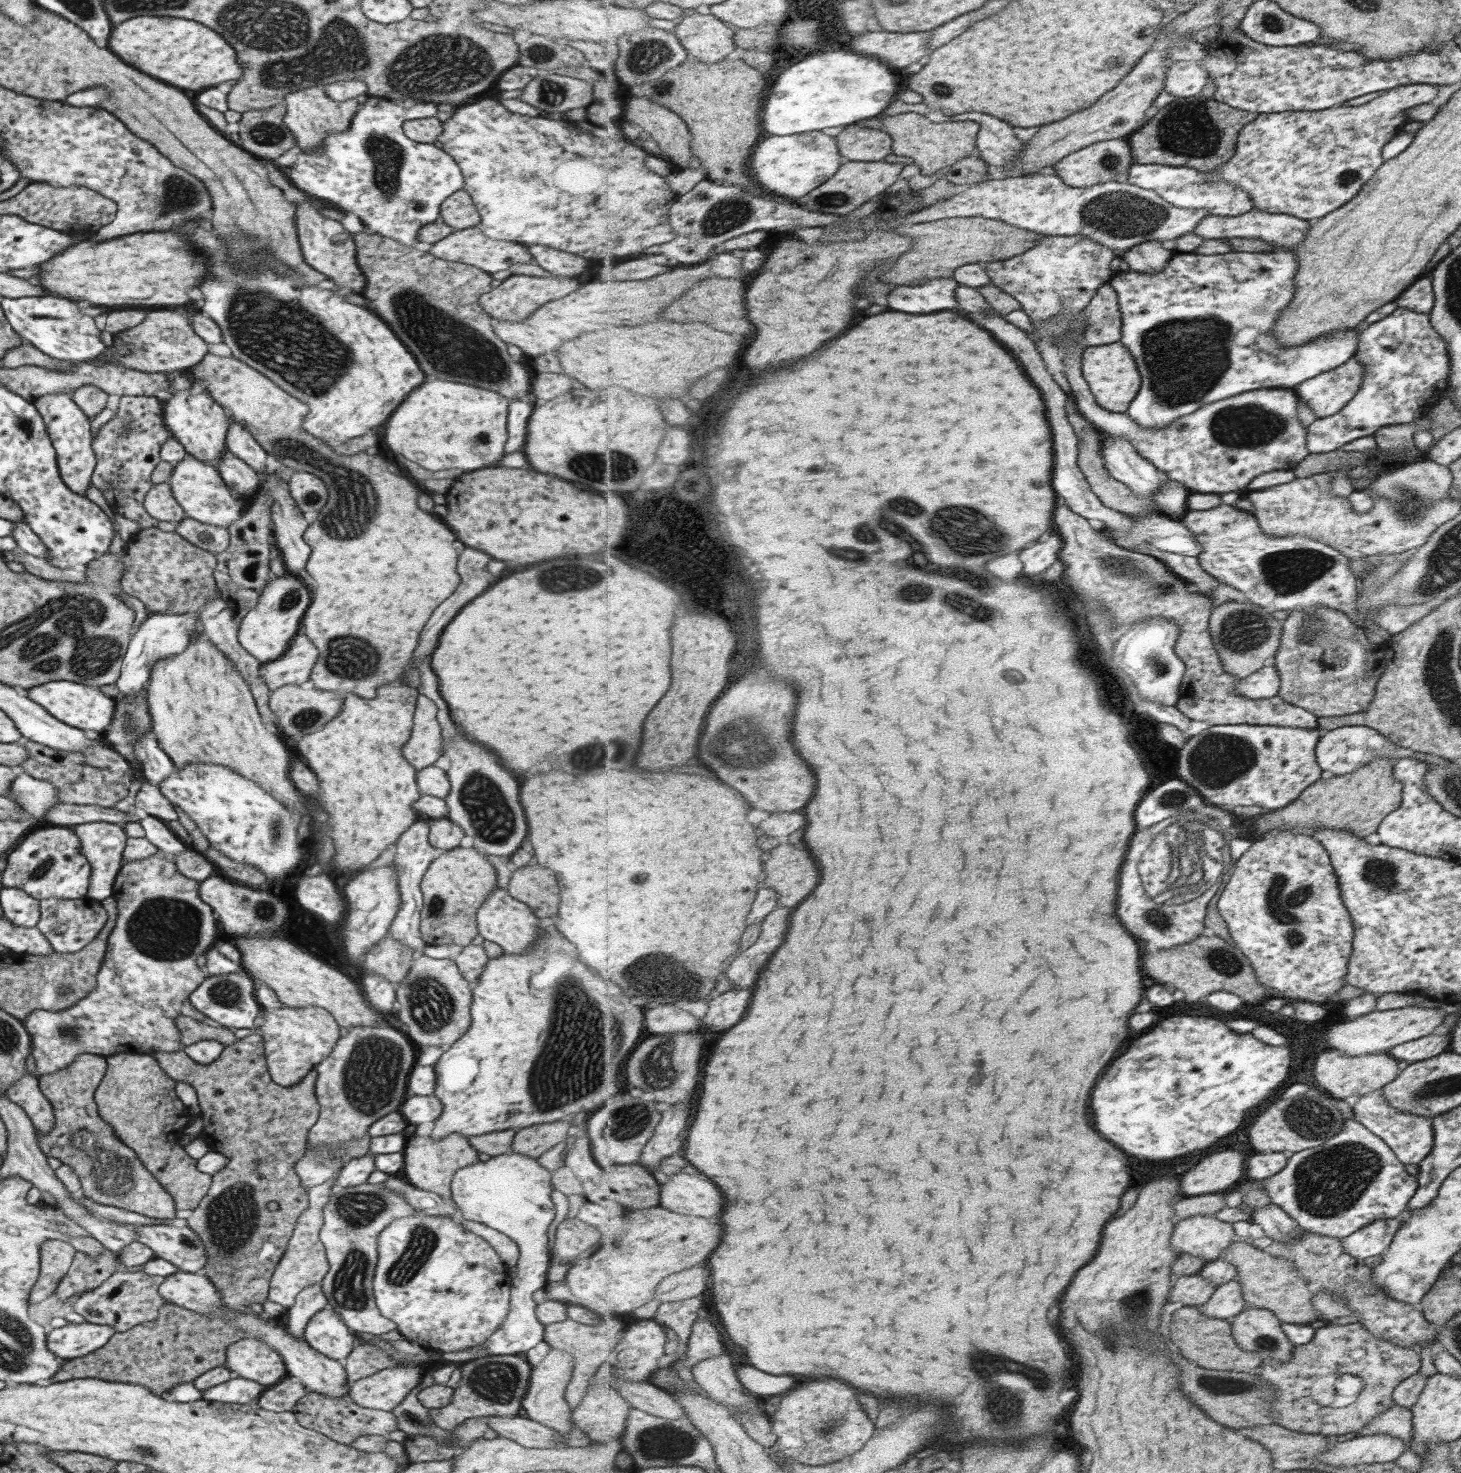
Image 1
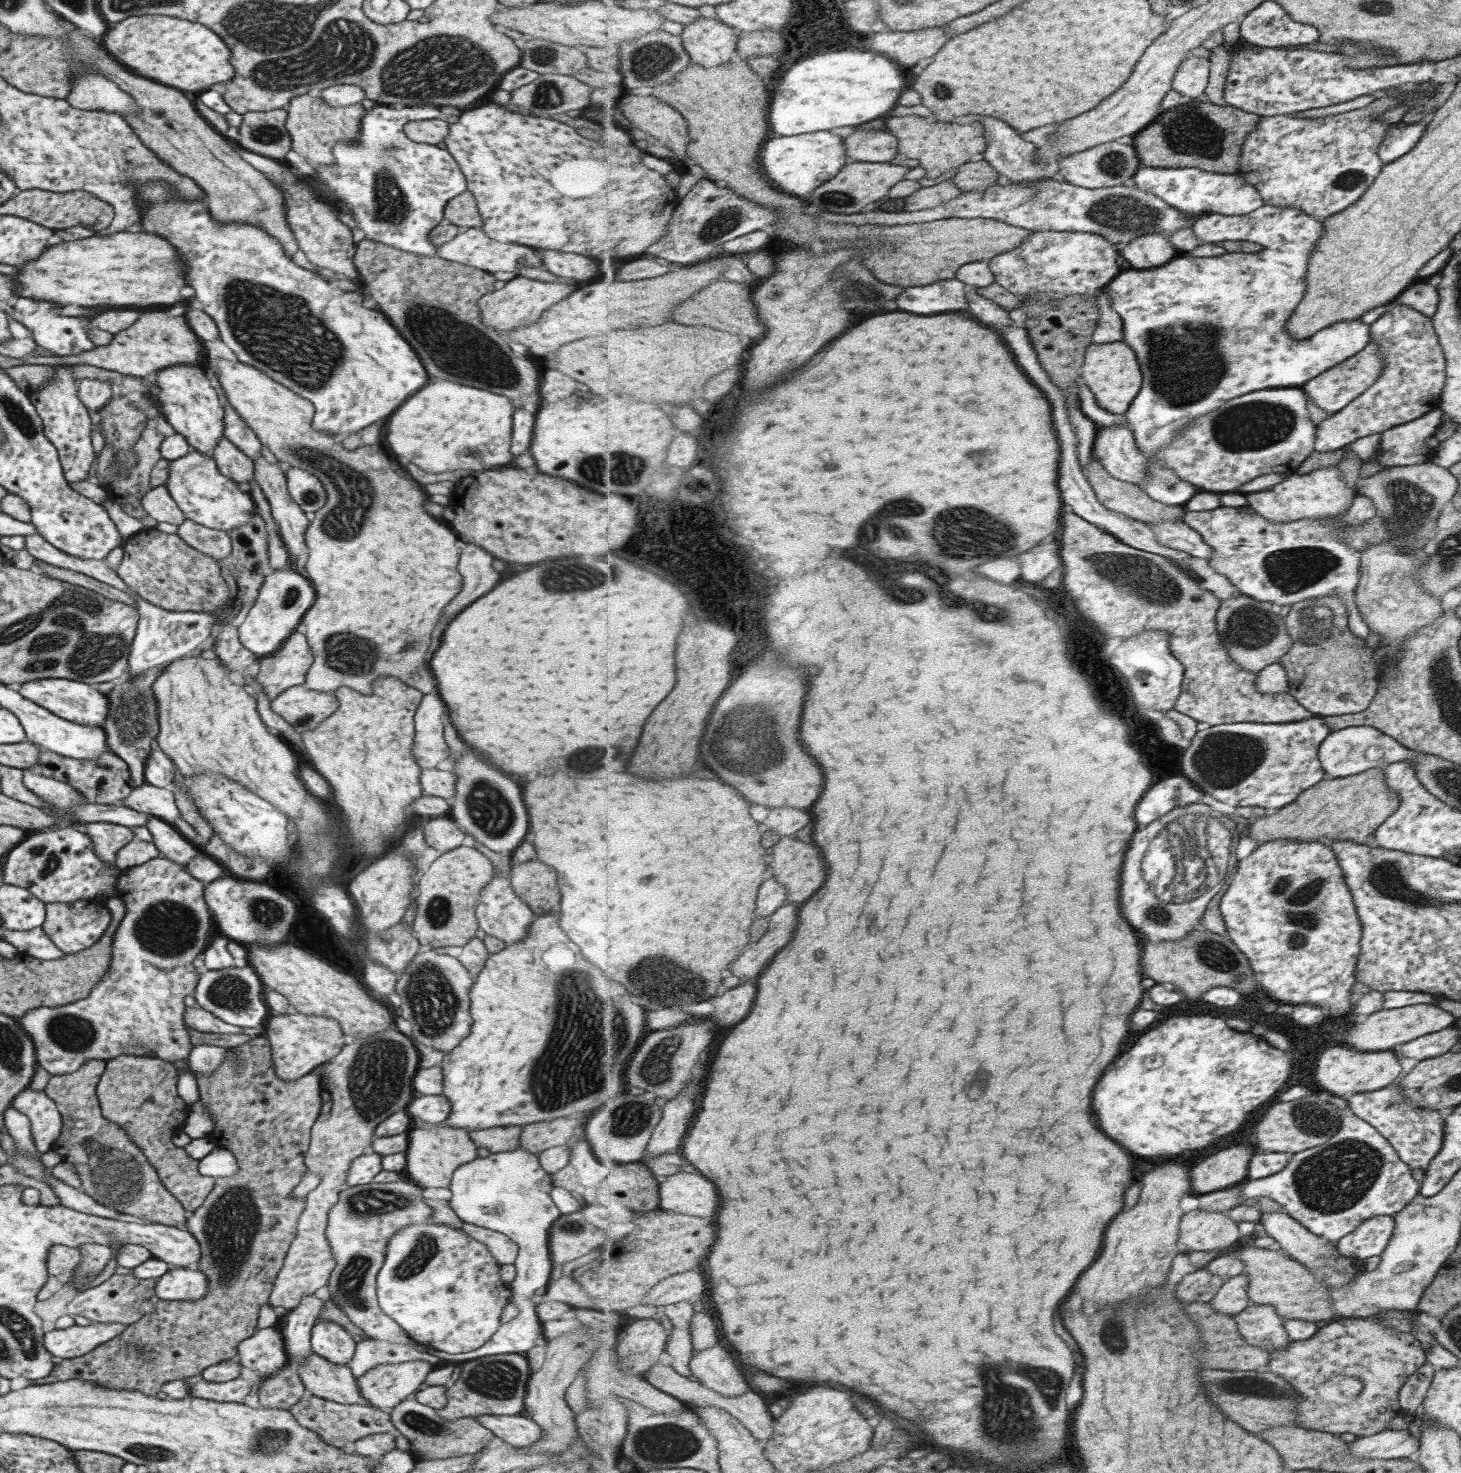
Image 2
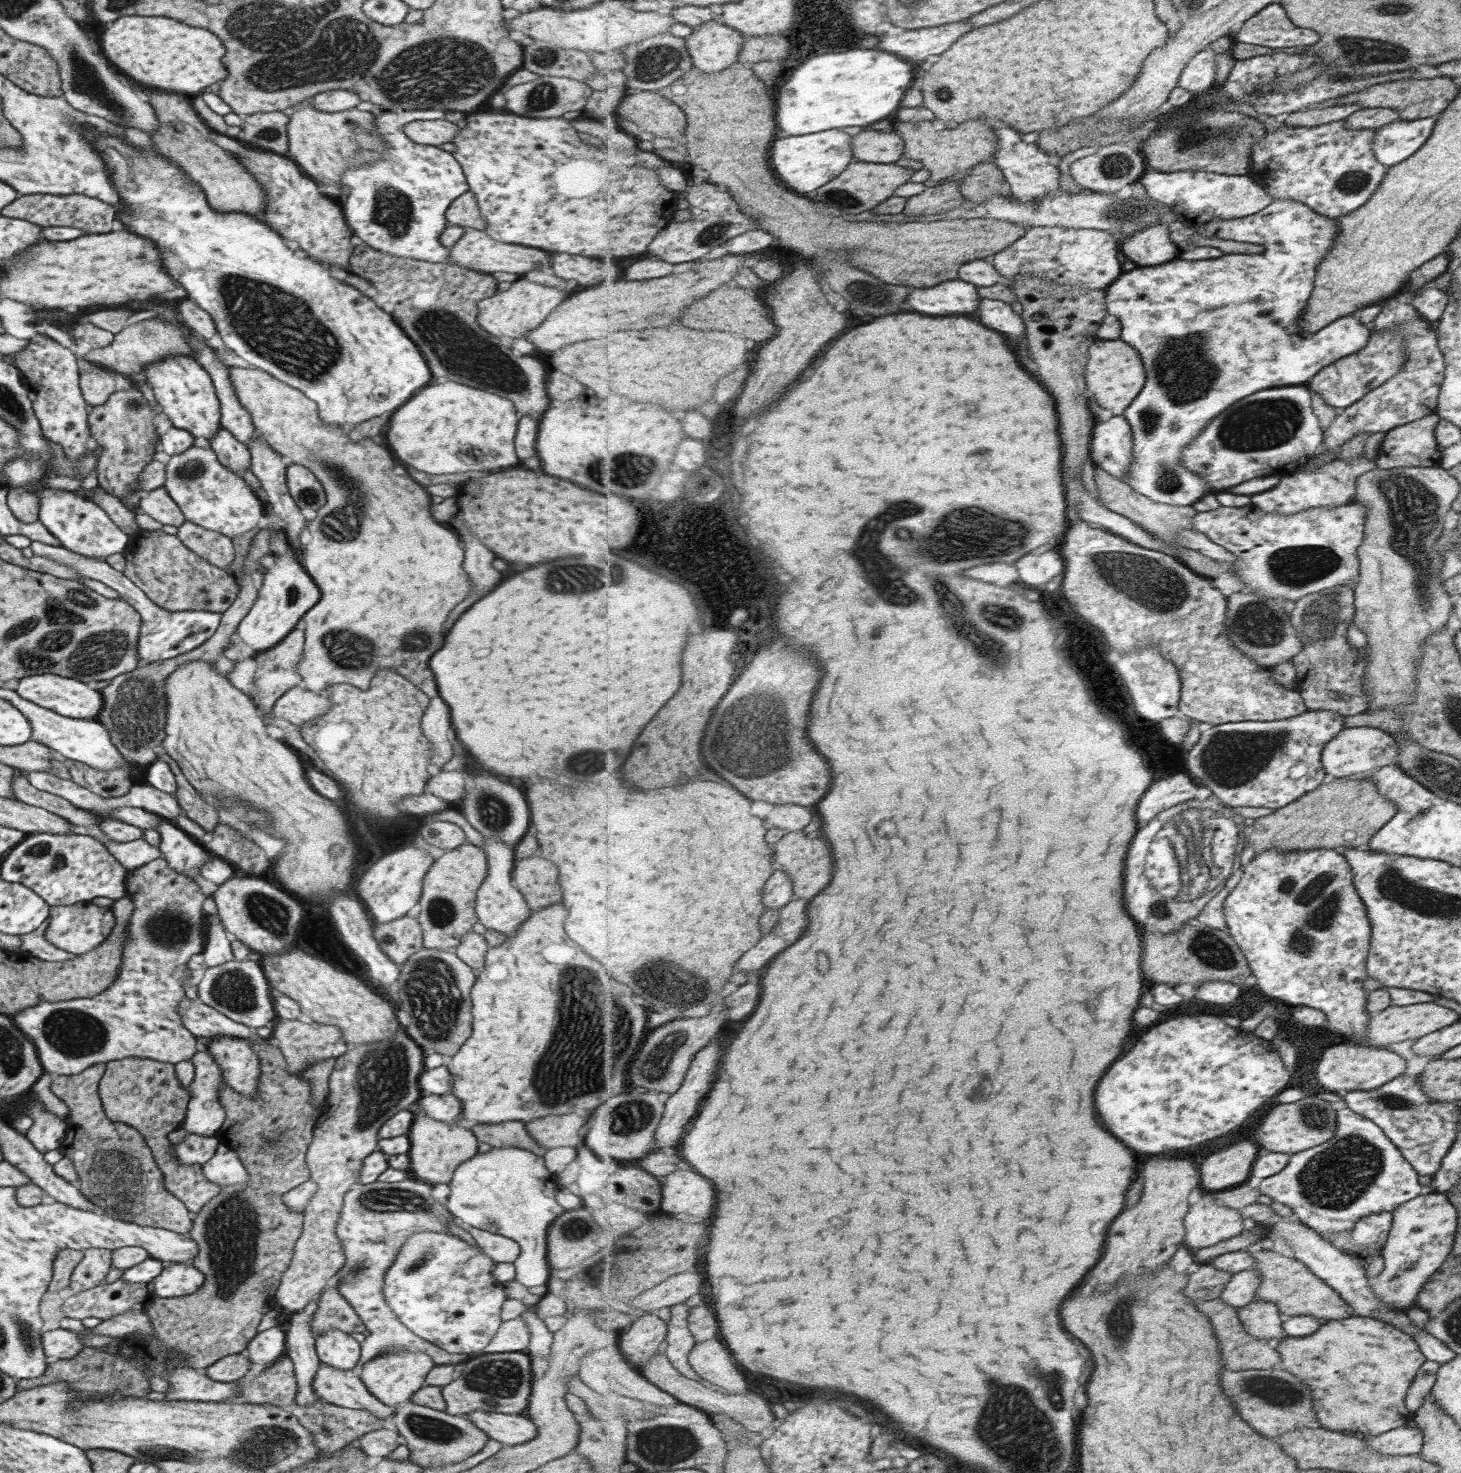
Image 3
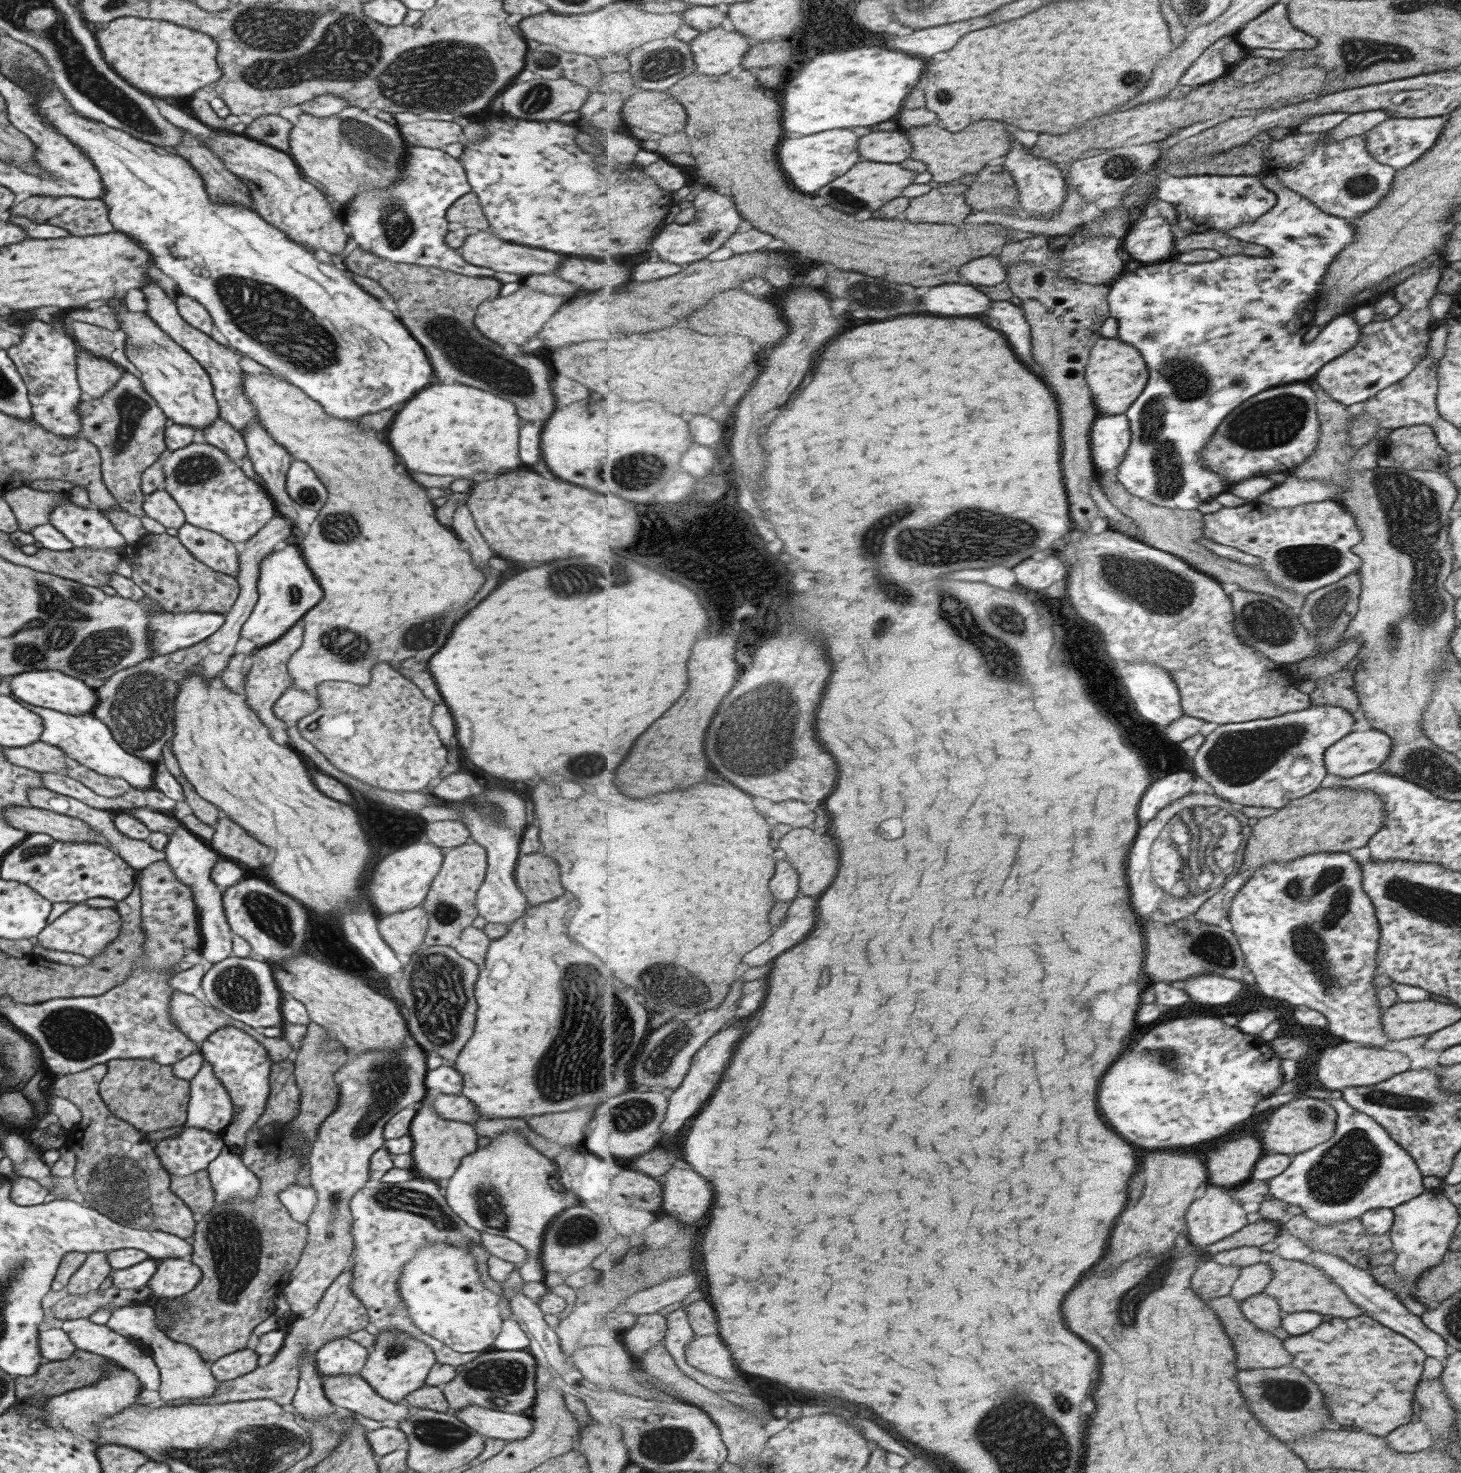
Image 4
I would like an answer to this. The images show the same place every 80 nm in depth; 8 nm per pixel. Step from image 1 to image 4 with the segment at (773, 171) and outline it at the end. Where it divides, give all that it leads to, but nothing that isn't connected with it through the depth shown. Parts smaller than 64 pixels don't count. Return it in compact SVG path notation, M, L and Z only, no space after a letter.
M831 130L815 136L789 138L783 142L783 152L779 152L779 156L783 156L783 168L787 168L787 176L795 180L799 190L817 192L861 162L859 136L853 130Z

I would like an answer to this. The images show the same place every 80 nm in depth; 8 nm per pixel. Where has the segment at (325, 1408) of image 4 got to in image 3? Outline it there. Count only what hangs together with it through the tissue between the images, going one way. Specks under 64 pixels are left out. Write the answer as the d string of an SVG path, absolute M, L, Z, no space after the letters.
M312 1300L303 1310L293 1312L289 1328L284 1334L285 1353L291 1359L297 1385L294 1396L296 1404L310 1404L319 1399L312 1389L312 1376L315 1376L320 1362L314 1349L314 1335L308 1325L316 1308L316 1301Z

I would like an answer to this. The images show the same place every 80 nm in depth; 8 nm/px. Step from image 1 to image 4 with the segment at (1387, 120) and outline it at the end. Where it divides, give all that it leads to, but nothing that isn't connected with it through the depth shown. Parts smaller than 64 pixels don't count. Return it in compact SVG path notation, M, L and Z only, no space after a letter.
M1326 132L1296 133L1287 134L1281 139L1275 140L1270 148L1264 150L1266 164L1264 164L1264 172L1262 173L1275 175L1281 180L1281 184L1306 198L1319 210L1331 214L1331 216L1345 219L1347 222L1353 222L1356 218L1360 218L1367 211L1378 206L1380 200L1388 194L1396 176L1396 169L1389 165L1379 164L1365 149L1367 140L1362 135L1350 136L1343 140L1334 140L1334 142L1326 142L1325 135Z

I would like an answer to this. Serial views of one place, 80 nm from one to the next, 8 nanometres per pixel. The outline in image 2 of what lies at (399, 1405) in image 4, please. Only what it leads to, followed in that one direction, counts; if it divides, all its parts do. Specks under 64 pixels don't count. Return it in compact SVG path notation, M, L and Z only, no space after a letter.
M286 1348L285 1352L287 1364L296 1370L308 1394L339 1404L370 1406L361 1396L356 1378L346 1364L333 1364L313 1352L306 1358L290 1360Z

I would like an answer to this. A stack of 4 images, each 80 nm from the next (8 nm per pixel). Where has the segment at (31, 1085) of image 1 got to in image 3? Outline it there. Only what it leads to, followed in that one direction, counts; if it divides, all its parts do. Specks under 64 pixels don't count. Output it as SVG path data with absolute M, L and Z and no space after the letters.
M29 1098L23 1104L23 1114L32 1120L32 1125L26 1130L25 1138L40 1152L49 1152L60 1147L66 1138L66 1123L57 1115L43 1109L39 1099Z

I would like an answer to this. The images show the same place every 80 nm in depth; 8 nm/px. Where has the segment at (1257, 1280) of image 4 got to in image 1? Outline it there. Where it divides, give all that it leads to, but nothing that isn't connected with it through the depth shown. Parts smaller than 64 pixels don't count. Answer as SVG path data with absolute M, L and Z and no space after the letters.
M1238 1279L1219 1285L1214 1295L1201 1306L1207 1316L1228 1320L1233 1320L1247 1307L1243 1287Z

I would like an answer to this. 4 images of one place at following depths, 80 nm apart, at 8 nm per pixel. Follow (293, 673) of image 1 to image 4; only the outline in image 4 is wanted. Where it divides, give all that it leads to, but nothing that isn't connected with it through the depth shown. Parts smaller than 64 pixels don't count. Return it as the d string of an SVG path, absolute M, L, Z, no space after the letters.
M299 619L297 624L288 628L277 640L255 649L252 658L253 664L244 678L243 688L246 692L244 697L246 705L254 711L257 719L261 721L261 725L270 732L275 728L285 730L285 724L273 715L272 706L275 700L279 698L279 695L292 686L291 677L286 671L286 662L301 644L303 627L303 619Z

